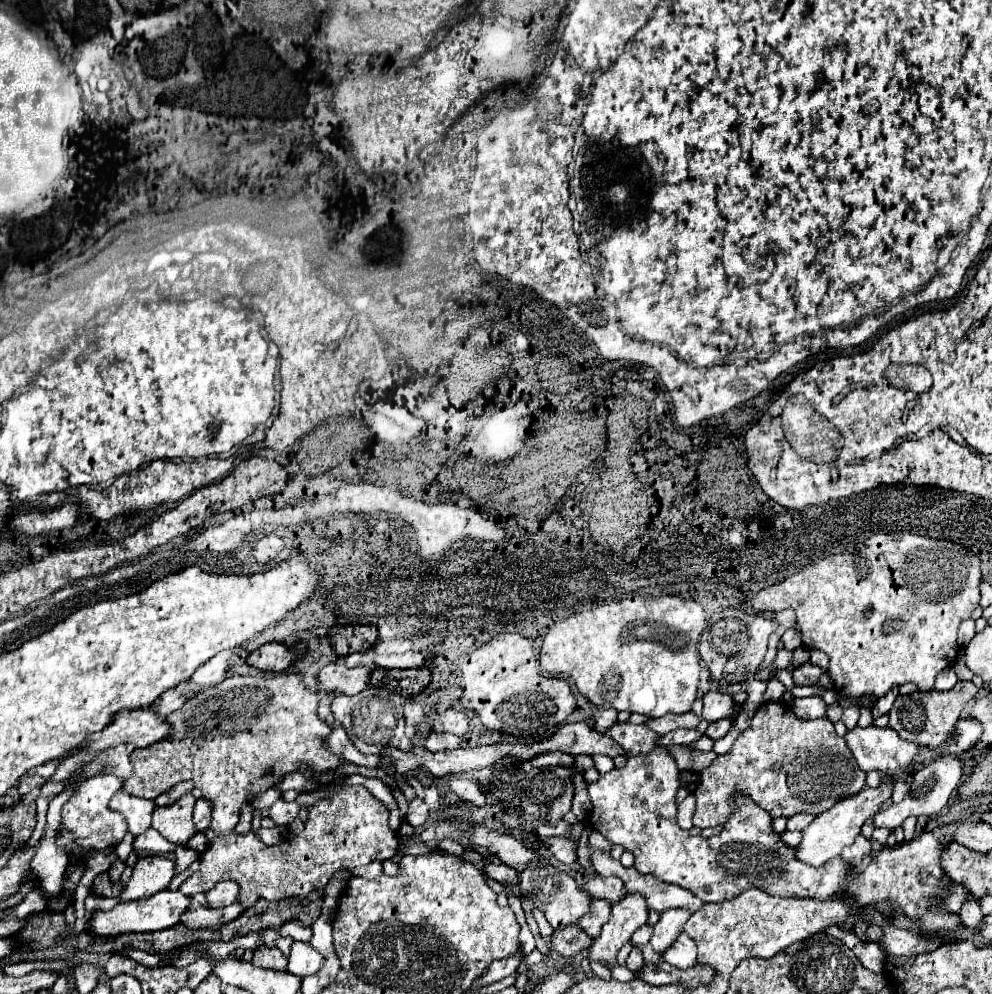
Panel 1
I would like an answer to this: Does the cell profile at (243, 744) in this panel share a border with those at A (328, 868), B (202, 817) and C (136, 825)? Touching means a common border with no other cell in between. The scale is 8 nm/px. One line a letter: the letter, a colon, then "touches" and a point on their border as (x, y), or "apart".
A: touches (224, 834)
B: touches (211, 810)
C: touches (135, 794)

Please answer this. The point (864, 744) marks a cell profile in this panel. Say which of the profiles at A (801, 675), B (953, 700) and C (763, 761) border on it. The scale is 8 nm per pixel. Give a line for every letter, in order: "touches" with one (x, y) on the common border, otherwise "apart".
A: apart
B: touches (903, 738)
C: touches (853, 756)

